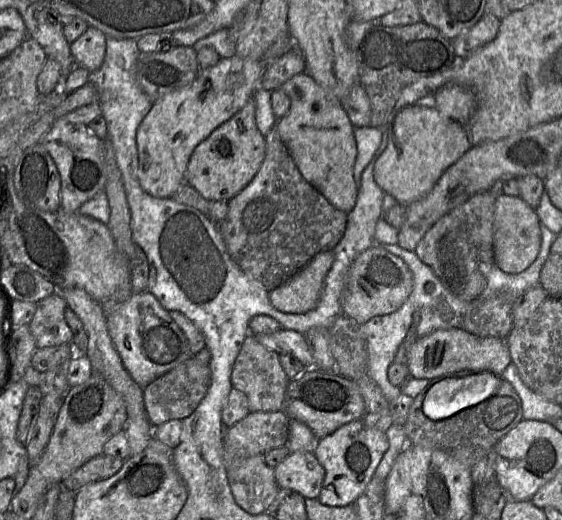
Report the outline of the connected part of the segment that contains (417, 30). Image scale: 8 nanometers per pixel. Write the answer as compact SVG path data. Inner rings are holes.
M422 21L405 26L374 24L355 50L358 82L369 98L370 127L384 127L401 90L419 78L432 76L451 67L456 56L451 40Z

